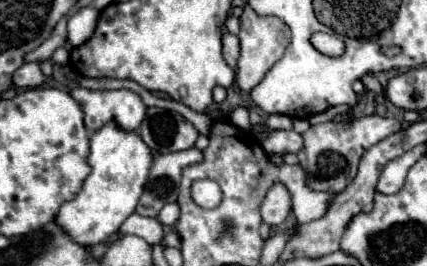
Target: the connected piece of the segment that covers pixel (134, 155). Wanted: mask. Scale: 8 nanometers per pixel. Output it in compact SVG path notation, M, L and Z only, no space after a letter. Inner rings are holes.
M115 122L105 124L101 130L93 132L89 146L91 174L85 178L81 192L63 204L55 218L55 222L73 242L87 248L107 240L113 232L119 230L121 222L133 214L153 160L151 150L147 144L143 144L143 140L139 140L139 134L125 132L117 128Z

